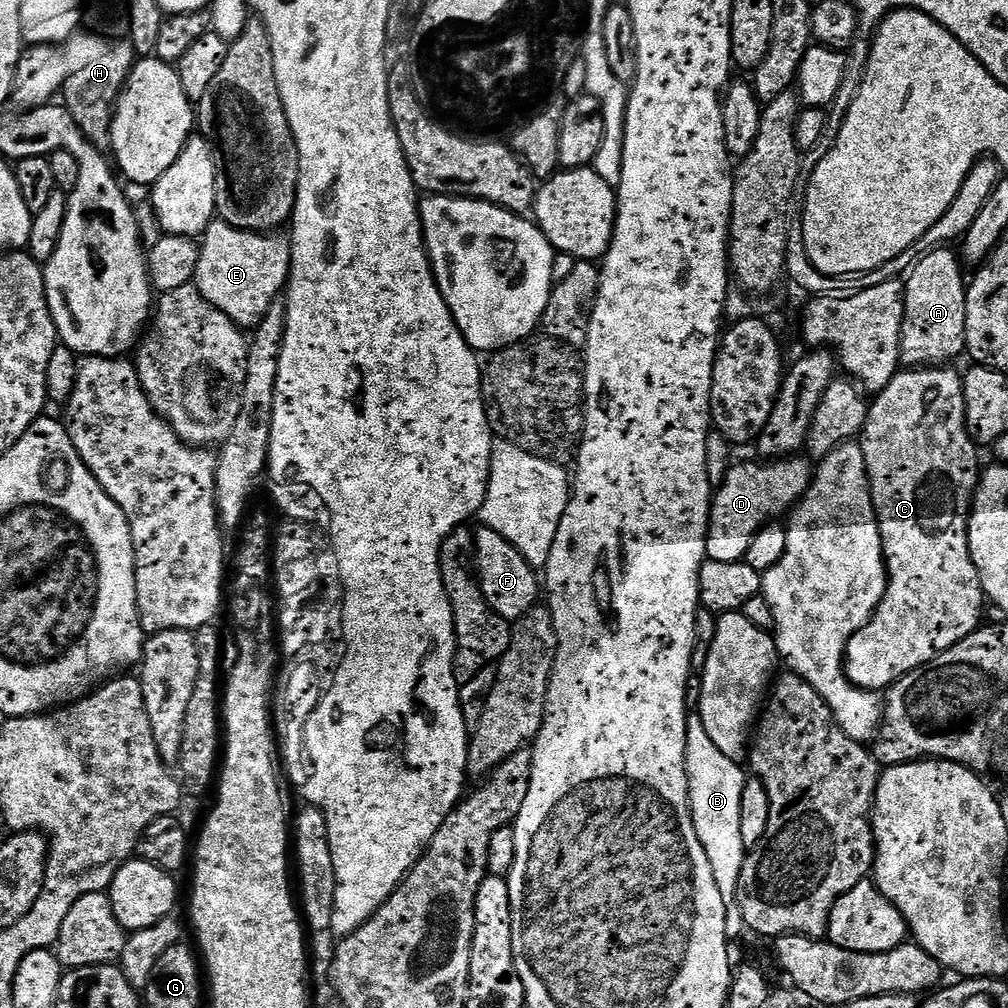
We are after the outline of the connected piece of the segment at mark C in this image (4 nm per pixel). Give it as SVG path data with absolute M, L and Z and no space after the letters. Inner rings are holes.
M937 366L919 370L900 370L896 377L887 384L881 392L871 401L868 409L868 420L864 423L860 448L866 458L868 481L872 487L872 501L876 507L876 520L880 524L880 537L884 543L884 563L888 572L888 588L884 591L882 602L876 608L875 614L868 619L866 626L850 638L844 651L844 672L848 681L861 690L887 690L895 681L901 680L906 674L924 667L936 657L950 650L958 642L981 627L980 607L986 604L983 588L976 567L972 562L972 555L968 546L968 517L972 510L972 498L976 494L978 483L978 468L976 472L976 452L978 445L972 441L966 426L964 413L964 382L961 373L955 372L952 366Z

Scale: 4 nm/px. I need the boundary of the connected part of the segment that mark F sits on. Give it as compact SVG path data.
M483 526L474 532L476 550L474 553L474 568L478 573L480 589L492 611L509 622L521 620L531 608L537 607L536 588L538 592L538 576L531 566L494 530Z

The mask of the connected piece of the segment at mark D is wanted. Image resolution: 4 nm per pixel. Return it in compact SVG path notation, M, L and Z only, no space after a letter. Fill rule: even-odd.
M785 458L765 464L733 463L729 467L724 481L715 489L711 499L707 559L714 562L743 561L754 534L758 534L758 530L773 518L783 517L795 505L810 483L809 461L798 459Z

